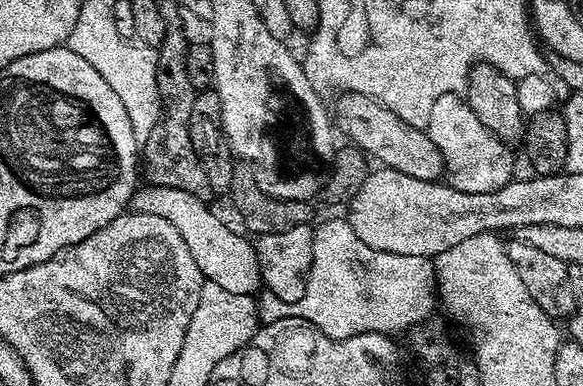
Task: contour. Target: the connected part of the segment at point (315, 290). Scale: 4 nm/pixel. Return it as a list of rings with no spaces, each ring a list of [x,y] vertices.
[[[333,218],[313,231],[313,259],[307,292],[298,302],[281,302],[268,292],[257,298],[257,316],[262,323],[290,315],[305,318],[332,338],[360,334],[397,333],[424,323],[433,305],[438,305],[437,281],[433,263],[423,256],[399,256],[367,248],[344,218]]]

